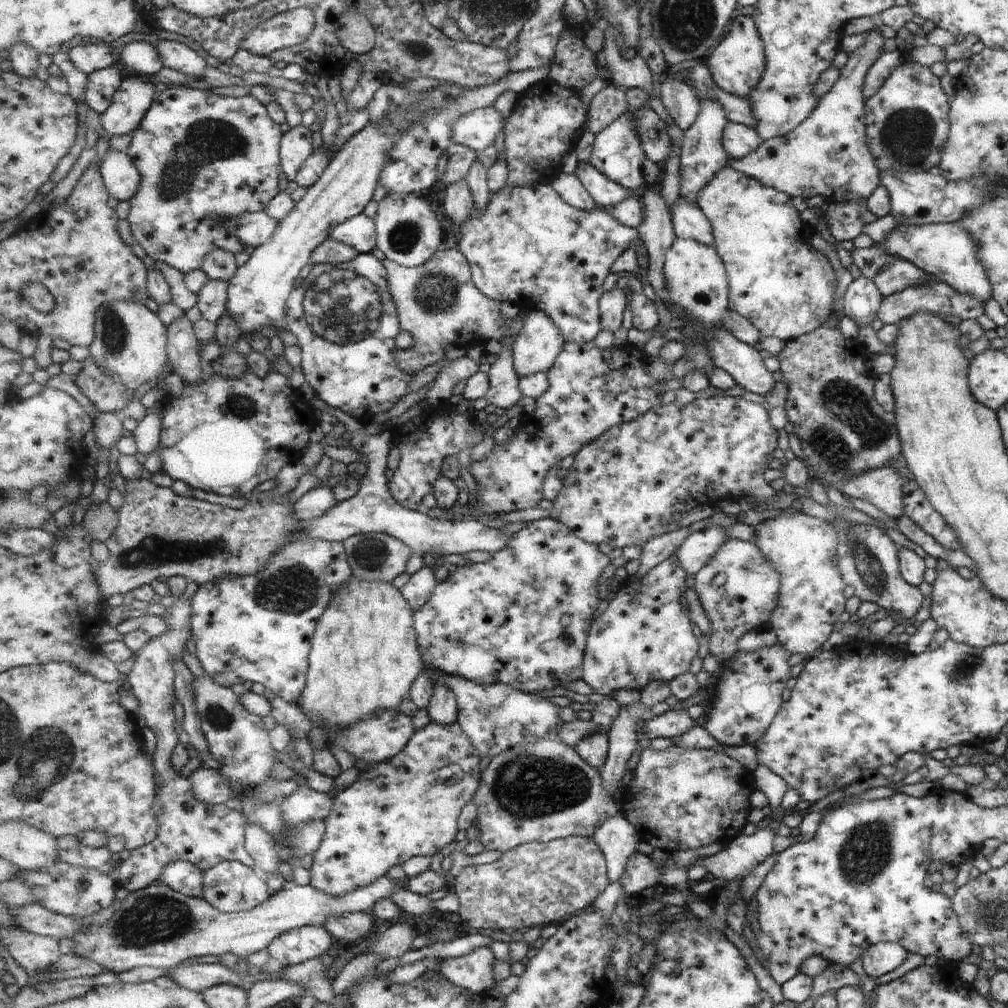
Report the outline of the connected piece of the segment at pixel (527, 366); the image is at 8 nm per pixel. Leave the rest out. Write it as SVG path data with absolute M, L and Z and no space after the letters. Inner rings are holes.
M528 311L523 330L512 344L514 366L519 377L546 373L566 343L561 329L546 312Z

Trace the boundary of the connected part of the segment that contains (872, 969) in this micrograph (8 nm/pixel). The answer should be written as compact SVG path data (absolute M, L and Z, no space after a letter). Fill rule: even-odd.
M878 942L868 946L860 956L867 976L875 978L895 970L905 960L907 951L897 943Z

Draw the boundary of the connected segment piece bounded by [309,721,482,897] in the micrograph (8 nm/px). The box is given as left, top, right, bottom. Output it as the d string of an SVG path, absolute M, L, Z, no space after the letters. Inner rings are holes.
M430 721L422 729L416 731L415 736L409 741L406 748L403 749L397 756L394 756L391 760L377 763L372 769L359 772L357 780L352 784L339 792L334 799L334 808L331 811L330 818L326 824L326 834L323 837L322 844L319 847L317 853L312 858L312 865L309 869L311 878L310 885L314 886L317 890L323 891L328 895L340 897L347 893L356 891L357 889L367 888L371 886L376 880L383 878L393 866L397 864L405 864L407 860L415 858L415 856L435 856L439 854L447 844L451 844L455 840L455 836L459 834L459 816L461 816L461 810L473 802L475 793L478 792L481 785L481 762L479 762L478 750L473 746L472 740L466 732L463 732L462 726L458 722L443 726L442 724ZM447 764L457 764L464 772L462 780L458 784L451 784L451 782L445 782L441 780L439 772L447 766Z

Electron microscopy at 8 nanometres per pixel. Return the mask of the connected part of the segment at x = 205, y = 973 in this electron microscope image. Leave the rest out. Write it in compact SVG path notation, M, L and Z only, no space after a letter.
M219 963L178 965L177 970L169 972L168 976L175 978L177 984L181 984L182 988L197 992L203 992L209 987L225 983L243 987L245 990L250 987L244 982L243 977L222 967Z

